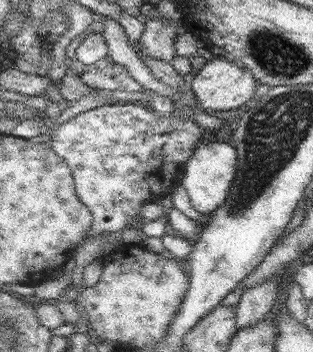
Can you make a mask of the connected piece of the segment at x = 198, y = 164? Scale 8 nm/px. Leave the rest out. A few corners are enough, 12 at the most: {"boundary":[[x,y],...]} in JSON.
{"boundary":[[201,143],[181,185],[213,216],[239,173],[235,144]]}

